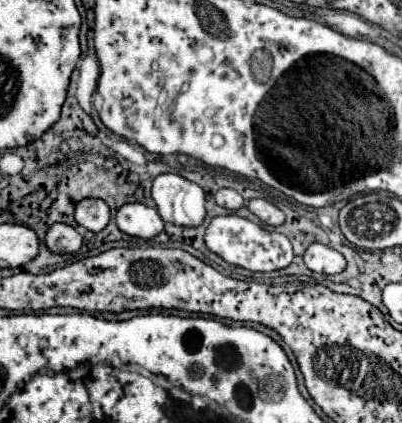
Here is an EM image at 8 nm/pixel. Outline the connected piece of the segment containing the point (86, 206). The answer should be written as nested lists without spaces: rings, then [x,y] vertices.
[[[83,199],[75,207],[75,221],[85,227],[87,231],[101,231],[109,223],[109,207],[101,199]]]

